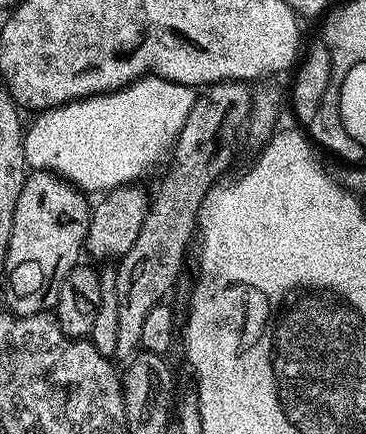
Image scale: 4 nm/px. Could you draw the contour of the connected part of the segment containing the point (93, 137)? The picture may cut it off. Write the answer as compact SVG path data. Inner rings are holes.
M147 74L116 92L88 96L85 100L74 100L62 105L60 110L47 111L46 120L38 124L42 132L28 146L29 167L34 170L53 170L71 179L87 193L98 192L101 188L113 190L123 185L133 185L150 162L150 148L158 147L174 126L179 127L188 118L186 116L194 108L194 92L195 89L189 84L179 84L177 80Z

